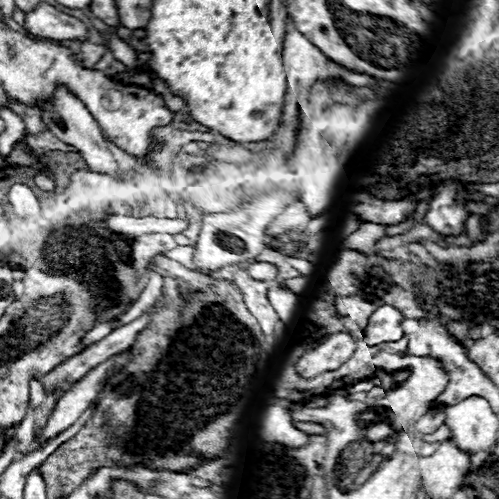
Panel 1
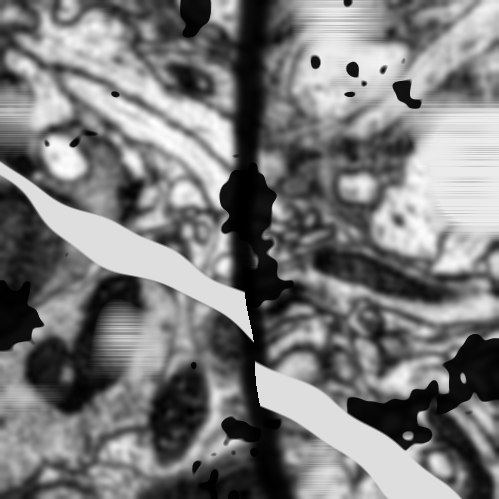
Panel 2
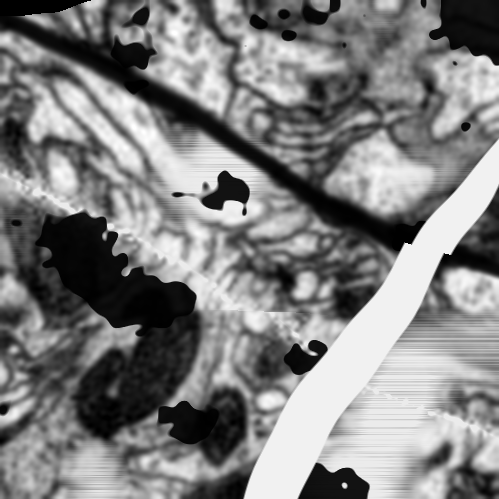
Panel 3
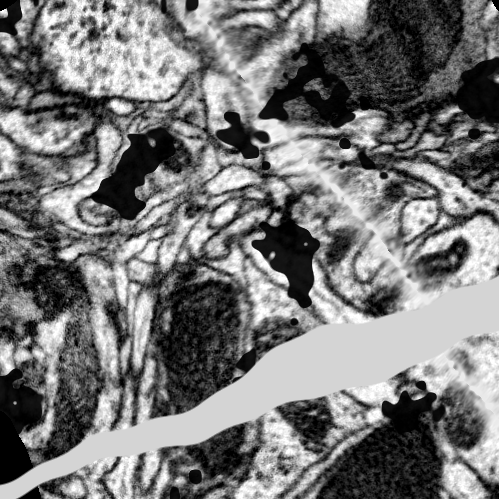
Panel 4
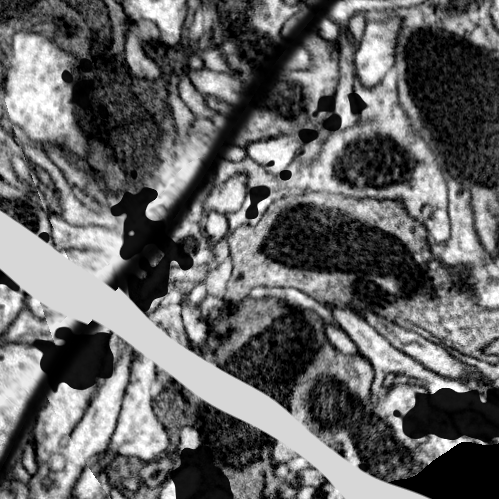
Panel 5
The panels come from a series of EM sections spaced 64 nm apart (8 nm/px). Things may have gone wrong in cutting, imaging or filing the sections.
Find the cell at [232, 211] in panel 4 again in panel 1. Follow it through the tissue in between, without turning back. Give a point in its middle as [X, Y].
[261, 271]

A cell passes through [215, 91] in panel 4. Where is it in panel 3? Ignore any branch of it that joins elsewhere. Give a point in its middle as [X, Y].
[262, 122]

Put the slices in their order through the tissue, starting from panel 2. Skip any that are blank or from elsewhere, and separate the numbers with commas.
2, 3, 5, 1, 4

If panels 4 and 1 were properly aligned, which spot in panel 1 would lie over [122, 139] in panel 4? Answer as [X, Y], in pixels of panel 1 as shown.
[170, 148]

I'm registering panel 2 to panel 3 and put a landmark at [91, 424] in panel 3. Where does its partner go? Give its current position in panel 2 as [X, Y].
[56, 401]

